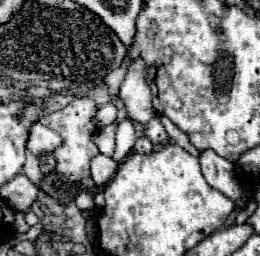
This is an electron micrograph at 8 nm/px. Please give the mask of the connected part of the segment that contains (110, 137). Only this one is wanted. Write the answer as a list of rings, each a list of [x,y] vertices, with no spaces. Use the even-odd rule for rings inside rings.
[[[116,122],[106,128],[100,128],[100,132],[94,134],[94,144],[106,156],[112,156],[112,152],[114,152],[114,134],[116,134]]]

